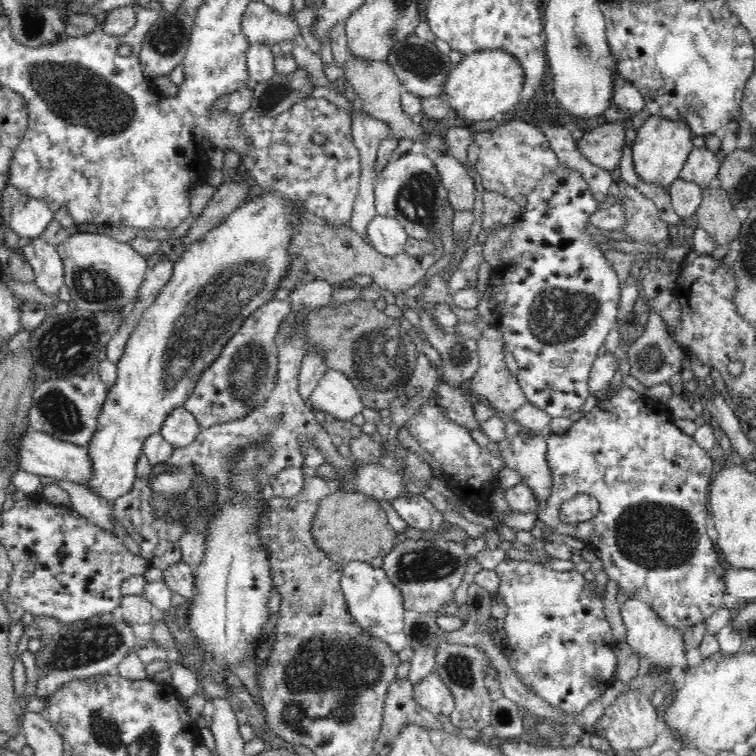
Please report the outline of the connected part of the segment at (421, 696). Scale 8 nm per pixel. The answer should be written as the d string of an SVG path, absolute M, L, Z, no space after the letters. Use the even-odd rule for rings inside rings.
M431 672L415 682L414 694L418 703L432 711L436 717L440 714L450 716L455 708L454 695L438 672Z

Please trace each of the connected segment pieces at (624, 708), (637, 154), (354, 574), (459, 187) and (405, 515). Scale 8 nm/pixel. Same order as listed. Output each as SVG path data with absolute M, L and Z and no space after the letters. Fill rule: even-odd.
M630 690L622 696L618 696L614 705L604 712L604 716L598 718L598 722L594 724L594 732L600 736L606 736L612 744L612 750L616 750L618 754L632 753L641 748L648 748L656 742L659 729L658 716L661 713L662 709L654 708L646 696Z
M650 114L637 130L637 136L631 146L632 162L638 175L646 182L669 187L674 180L681 178L682 168L686 166L685 162L690 158L690 152L695 148L694 136L688 119L682 117L671 119Z
M356 560L343 566L341 587L349 611L364 629L370 629L370 633L386 641L392 650L400 652L410 640L404 632L404 610L406 607L402 590L394 583L393 578L384 568L374 568L370 563L370 561Z
M450 155L434 156L434 165L442 175L442 182L448 191L449 201L455 210L458 212L472 211L477 185L464 165Z
M425 496L401 497L393 504L398 515L408 523L408 526L416 530L434 530L435 534L440 534L444 528L444 516L438 507L427 504Z

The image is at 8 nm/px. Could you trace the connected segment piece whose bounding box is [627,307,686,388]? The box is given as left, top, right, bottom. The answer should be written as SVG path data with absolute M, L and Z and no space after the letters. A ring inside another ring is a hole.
M656 307L650 308L648 318L654 320L654 324L646 326L644 334L642 334L640 338L636 338L636 341L629 346L627 352L628 360L631 364L631 371L629 374L634 376L640 384L645 386L645 388L652 388L652 386L656 388L658 384L668 382L674 374L680 372L683 367L682 360L686 354L674 340L673 334L668 331L666 321L662 319L662 313L660 313ZM658 318L662 320L662 324L656 322Z

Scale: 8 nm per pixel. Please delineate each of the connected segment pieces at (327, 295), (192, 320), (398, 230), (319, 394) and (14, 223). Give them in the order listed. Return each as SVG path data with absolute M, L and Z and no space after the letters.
M318 279L308 282L302 288L294 288L288 299L292 299L292 316L295 316L300 307L306 306L308 310L328 305L335 288L332 283Z
M264 191L264 194L240 205L224 222L209 230L201 239L188 244L182 256L175 259L172 278L159 292L156 300L144 309L138 326L126 342L124 356L117 364L118 380L109 389L98 431L87 447L95 465L90 488L100 497L114 502L130 493L138 474L138 460L145 455L146 442L154 434L161 433L170 413L185 406L202 374L214 364L222 354L222 348L244 326L246 319L261 306L274 300L282 280L292 270L293 240L305 220L302 215L305 209L304 204L282 197L276 191Z
M378 214L366 230L372 239L372 246L380 254L393 257L405 251L409 236L394 218Z
M329 368L322 376L308 403L315 411L332 415L337 422L352 421L366 407L350 377L333 368Z
M23 195L20 202L12 207L9 228L22 238L40 238L46 232L46 226L55 220L53 210L43 200Z

